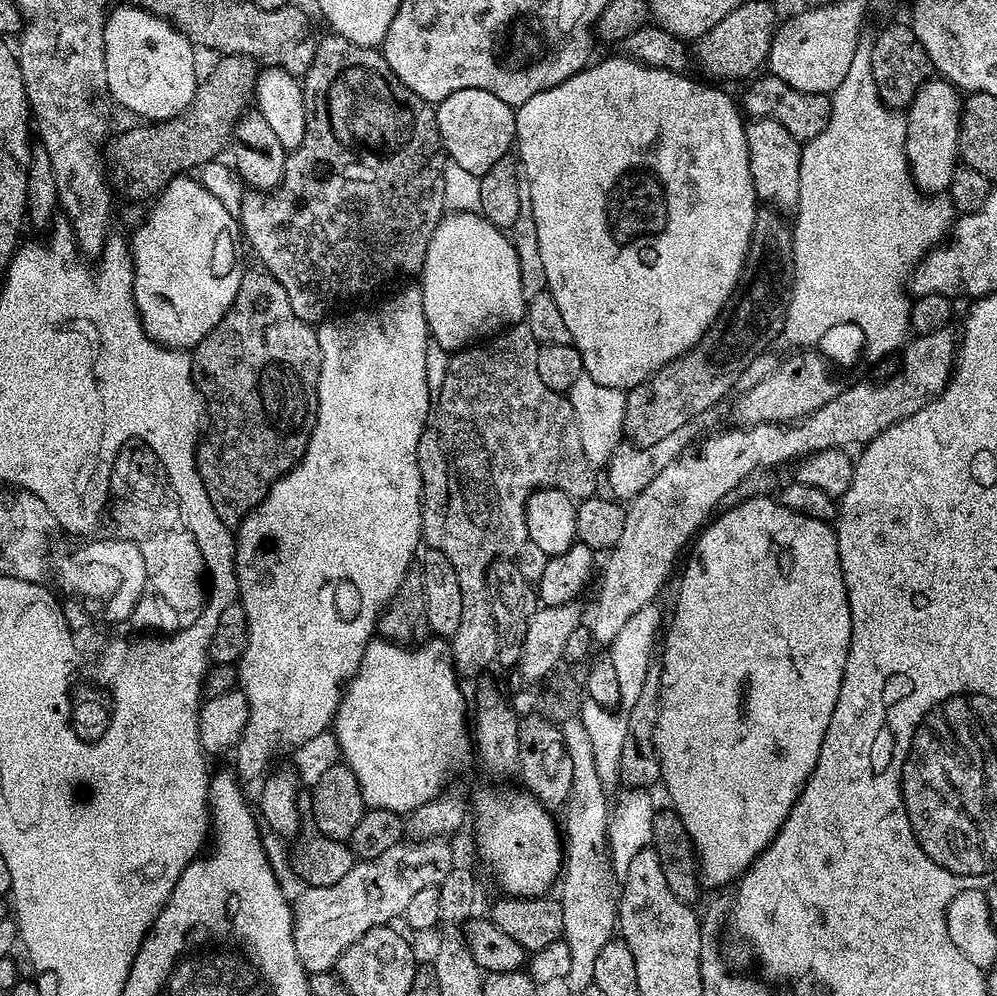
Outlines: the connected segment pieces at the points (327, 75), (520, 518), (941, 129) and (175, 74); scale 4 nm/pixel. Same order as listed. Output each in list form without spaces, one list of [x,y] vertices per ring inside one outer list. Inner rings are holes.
[[[328,34],[324,41],[320,40],[317,43],[313,64],[302,77],[302,83],[304,86],[304,99],[308,108],[316,108],[316,113],[310,117],[311,123],[313,125],[329,124],[330,127],[337,128],[340,132],[352,132],[352,145],[349,146],[348,153],[345,156],[340,152],[336,152],[336,148],[332,144],[311,144],[311,142],[305,142],[299,148],[289,151],[284,161],[284,177],[280,179],[279,186],[271,194],[265,194],[259,190],[245,191],[244,197],[240,200],[238,216],[242,221],[243,239],[244,236],[248,239],[249,246],[256,251],[257,258],[264,263],[261,265],[280,283],[282,290],[286,290],[294,314],[298,314],[298,318],[309,322],[320,322],[331,313],[328,311],[335,304],[340,304],[343,300],[350,299],[351,296],[364,296],[367,292],[382,287],[383,284],[392,284],[395,280],[406,279],[407,276],[416,278],[423,272],[424,263],[426,262],[426,250],[430,246],[430,238],[446,215],[444,206],[444,162],[446,153],[444,143],[440,141],[440,131],[437,130],[435,123],[429,122],[429,113],[428,116],[424,112],[418,113],[416,116],[417,124],[402,129],[400,136],[396,136],[395,130],[388,125],[392,120],[392,112],[388,109],[388,87],[394,84],[394,77],[383,51],[376,48],[363,48],[341,36]]]
[[[527,323],[513,324],[511,328],[491,337],[479,346],[469,346],[453,355],[448,362],[448,373],[442,382],[442,390],[434,400],[434,420],[437,420],[440,438],[444,442],[444,450],[448,454],[448,509],[446,510],[446,534],[442,551],[446,558],[450,558],[450,566],[458,573],[458,586],[462,586],[462,622],[458,622],[458,630],[450,637],[450,651],[456,666],[456,671],[461,677],[472,676],[476,678],[485,671],[488,663],[496,660],[498,646],[498,630],[492,613],[490,599],[490,569],[495,560],[515,558],[518,550],[528,543],[526,530],[526,502],[540,488],[557,488],[579,502],[597,495],[596,472],[597,469],[588,461],[582,450],[582,438],[578,434],[578,422],[574,418],[574,406],[570,406],[567,395],[562,392],[550,390],[546,382],[538,374],[538,350],[541,344],[530,334]]]
[[[929,78],[906,109],[908,129],[904,149],[908,155],[908,171],[921,193],[940,194],[950,186],[960,155],[961,107],[962,96],[956,85],[943,78]]]
[[[113,7],[104,21],[104,79],[106,92],[120,104],[184,104],[191,105],[198,75],[196,76],[197,49],[172,24],[150,14],[144,8]]]

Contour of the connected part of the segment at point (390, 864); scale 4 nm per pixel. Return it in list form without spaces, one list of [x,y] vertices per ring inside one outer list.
[[[447,839],[418,840],[415,842],[401,842],[390,846],[386,854],[373,860],[361,860],[342,878],[342,882],[331,886],[307,887],[293,905],[292,925],[294,926],[294,946],[298,958],[306,972],[310,974],[331,971],[341,954],[344,953],[366,930],[382,928],[393,923],[392,919],[403,917],[406,906],[410,906],[410,898],[418,894],[418,890],[439,885],[447,872],[454,867],[452,848]]]

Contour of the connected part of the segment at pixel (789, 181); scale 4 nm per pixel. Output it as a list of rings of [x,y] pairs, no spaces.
[[[753,119],[745,127],[744,151],[750,158],[754,196],[761,205],[774,208],[781,214],[792,214],[799,208],[801,147],[802,144],[780,122]]]

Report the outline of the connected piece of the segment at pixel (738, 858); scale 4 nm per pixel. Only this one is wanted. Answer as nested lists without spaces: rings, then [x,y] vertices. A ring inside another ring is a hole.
[[[768,494],[752,496],[749,500],[733,503],[733,508],[725,507],[695,537],[690,548],[692,557],[683,561],[684,573],[680,576],[680,589],[676,592],[676,609],[672,612],[672,621],[669,624],[667,621],[662,636],[664,660],[659,661],[660,713],[652,737],[660,759],[660,780],[672,799],[671,811],[682,818],[682,826],[686,826],[686,834],[696,848],[698,872],[705,889],[720,888],[731,880],[732,883],[739,881],[749,866],[768,849],[782,822],[786,822],[818,762],[822,738],[826,738],[826,726],[830,726],[830,714],[834,714],[834,706],[838,706],[838,690],[842,686],[842,674],[846,670],[852,641],[850,606],[835,531],[826,531],[825,521],[806,518],[806,514],[798,514],[770,497]]]

